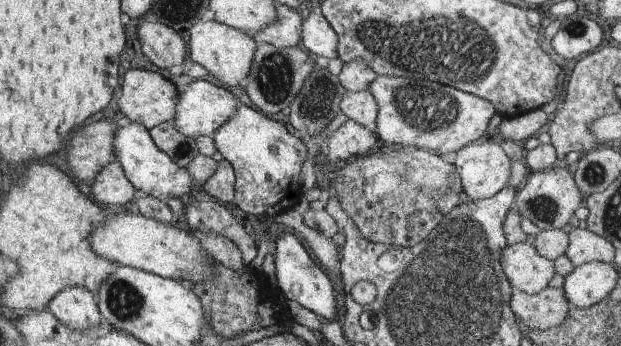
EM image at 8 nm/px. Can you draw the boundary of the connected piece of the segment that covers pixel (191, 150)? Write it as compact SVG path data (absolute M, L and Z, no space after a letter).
M164 121L147 131L154 146L169 156L177 167L185 167L199 154L195 139L180 134L172 121Z

